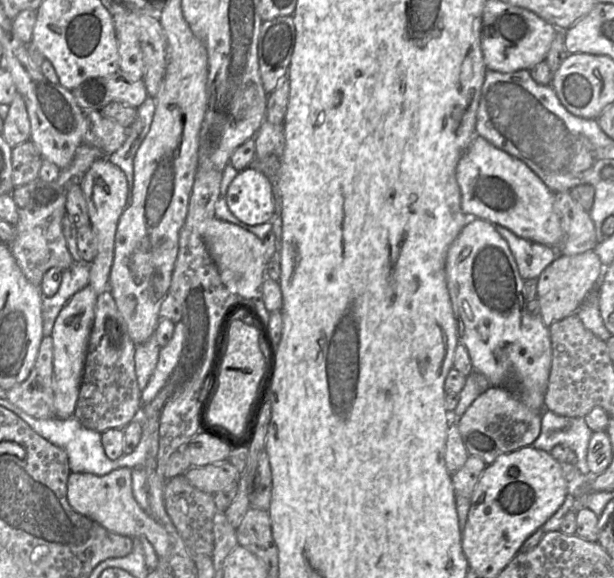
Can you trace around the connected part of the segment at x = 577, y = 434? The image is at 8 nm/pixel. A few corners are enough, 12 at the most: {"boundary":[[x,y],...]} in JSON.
{"boundary":[[541,412],[541,432],[531,446],[550,452],[570,447],[576,467],[587,464],[593,431],[584,417]]}

